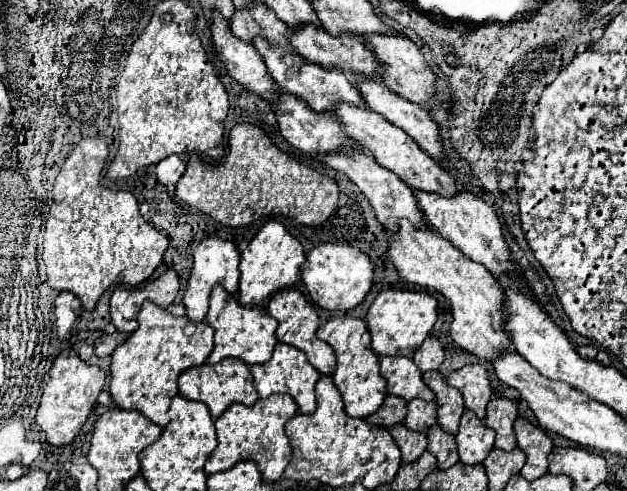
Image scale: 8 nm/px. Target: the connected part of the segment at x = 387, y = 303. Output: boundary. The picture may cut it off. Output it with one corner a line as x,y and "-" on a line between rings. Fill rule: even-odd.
386,289
380,291
366,313
366,327
372,335
372,351
378,357
384,355
406,355
412,357
414,351
422,345
426,335
438,317
438,303
434,295
426,291
400,291

